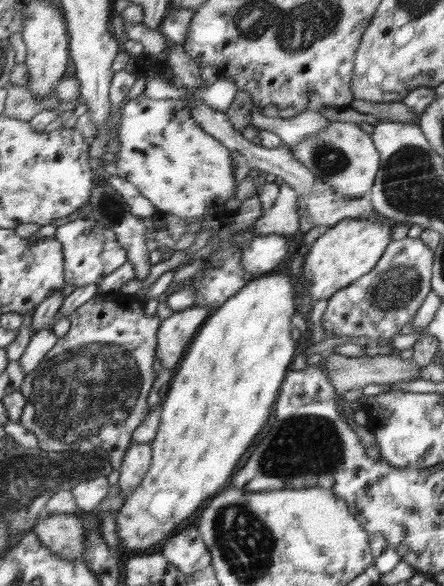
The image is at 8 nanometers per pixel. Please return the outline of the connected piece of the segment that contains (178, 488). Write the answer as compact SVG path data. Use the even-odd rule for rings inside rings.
M270 271L269 273L260 275L259 277L253 278L249 281L239 292L236 292L231 298L228 298L225 303L219 306L210 313L210 315L205 319L205 322L200 326L200 329L196 332L194 336L194 341L189 346L189 352L185 354L177 374L172 376L168 387L169 392L164 396L161 406L160 424L158 427L157 435L150 442L150 447L152 448L152 461L145 474L144 480L141 480L141 484L133 490L133 494L129 495L121 508L113 515L116 524L117 536L120 540L120 545L123 550L127 552L135 552L134 554L140 554L143 552L149 552L151 548L159 546L165 538L172 536L173 532L178 532L179 526L191 516L195 514L205 500L213 498L213 496L219 495L223 486L231 480L231 476L235 476L235 468L239 464L239 458L247 452L247 448L251 446L251 442L255 440L255 436L261 432L263 426L267 424L269 416L271 416L271 410L273 410L273 404L275 403L275 398L278 398L277 392L279 386L284 384L286 381L285 374L287 374L287 368L295 356L295 344L293 344L293 338L291 338L291 314L295 312L295 294L293 294L293 284L291 284L291 278L287 273L275 273Z

